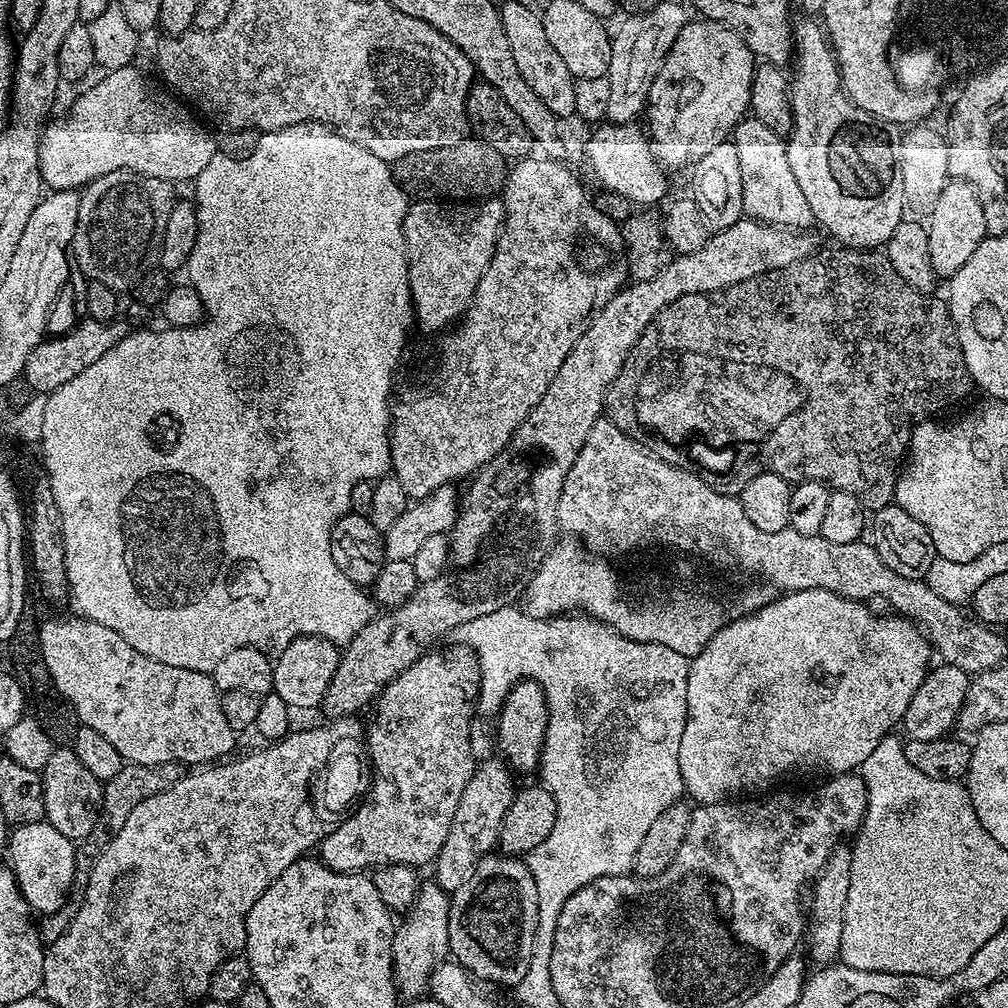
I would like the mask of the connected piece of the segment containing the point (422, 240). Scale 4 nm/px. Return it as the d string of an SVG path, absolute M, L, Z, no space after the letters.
M420 204L408 216L406 233L406 256L408 259L408 281L412 295L412 311L417 325L439 333L460 319L472 301L474 290L490 266L490 258L500 237L496 230L500 218L499 204L484 204L477 208L438 208L432 204Z

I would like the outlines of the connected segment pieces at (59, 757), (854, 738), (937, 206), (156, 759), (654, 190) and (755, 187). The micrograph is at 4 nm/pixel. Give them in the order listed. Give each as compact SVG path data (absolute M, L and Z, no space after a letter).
M70 746L53 747L41 772L43 778L43 804L46 821L74 842L84 840L100 816L103 783L94 778Z
M802 590L801 592L790 592L781 595L779 598L773 599L772 603L764 605L762 608L756 609L754 612L747 613L743 618L745 620L732 620L729 619L725 623L724 627L718 630L718 634L714 634L714 638L710 638L710 642L705 646L697 656L691 657L688 665L688 681L686 682L686 706L688 707L688 721L686 722L686 730L682 730L682 743L678 745L678 770L682 770L682 782L684 783L685 793L690 797L697 805L701 804L722 804L729 798L744 798L752 792L755 788L760 788L763 784L768 784L771 780L779 778L783 772L788 772L793 768L794 771L800 772L828 772L829 777L839 776L841 774L855 773L866 762L866 758L870 758L871 751L874 750L874 746L878 746L878 742L882 740L884 736L889 735L893 731L892 728L901 723L906 712L906 706L910 704L910 698L914 696L914 690L918 690L918 686L922 684L930 671L930 663L928 664L928 652L930 656L930 645L925 638L924 633L912 623L911 620L904 619L899 614L887 614L888 616L875 616L871 612L867 603L859 600L847 600L842 598L838 594L833 592L827 592L826 590Z
M949 179L942 194L938 194L938 202L934 202L931 212L927 213L926 227L930 242L930 262L936 275L950 278L959 268L966 266L970 254L974 254L974 250L978 250L980 243L989 235L986 214L982 210L976 187L964 180Z
M68 620L68 624L47 624L44 656L48 668L52 668L53 689L76 711L81 725L98 730L98 734L122 754L125 762L142 766L208 766L233 755L232 747L238 736L230 730L230 722L222 715L221 691L209 673L166 666L166 662L158 662L142 654L139 648L130 646L130 642L126 642L122 634L114 634L110 626L102 626L94 620L89 624L76 624L76 620Z
M601 123L592 132L592 137L584 144L584 164L596 184L601 184L608 192L633 200L636 206L656 206L668 192L665 169L657 164L652 156L649 137L639 123L614 124Z
M745 118L736 125L736 129L732 131L730 143L734 146L734 150L738 152L738 170L742 172L742 206L744 207L744 216L761 220L767 224L778 224L781 228L794 228L797 230L808 230L813 227L814 221L810 205L806 203L806 198L802 194L802 190L798 186L797 180L794 178L794 170L790 170L790 158L788 157L788 146L785 137L774 134L774 130L770 130L770 126L766 126L762 122L758 122L754 118Z

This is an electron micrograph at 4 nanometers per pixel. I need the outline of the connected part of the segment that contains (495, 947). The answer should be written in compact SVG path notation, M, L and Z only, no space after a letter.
M489 854L484 856L477 864L477 868L470 875L470 880L460 889L451 893L450 918L448 919L448 950L454 957L455 963L461 964L468 972L472 973L477 981L485 982L489 980L492 984L508 984L514 986L522 982L522 977L526 975L526 969L530 967L530 958L534 954L534 938L540 925L540 911L538 910L538 886L534 886L534 878L530 874L527 863L523 859L507 854Z

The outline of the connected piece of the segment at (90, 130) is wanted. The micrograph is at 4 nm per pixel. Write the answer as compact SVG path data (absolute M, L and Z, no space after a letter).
M136 66L114 68L104 74L104 77L93 88L86 89L73 102L68 117L61 124L49 123L41 131L41 181L49 189L57 192L83 189L93 180L102 178L111 172L136 172L140 176L162 178L173 182L195 181L196 176L202 174L202 170L206 170L210 158L218 155L216 140L203 128L205 125L175 95L164 92L159 92L136 69Z

